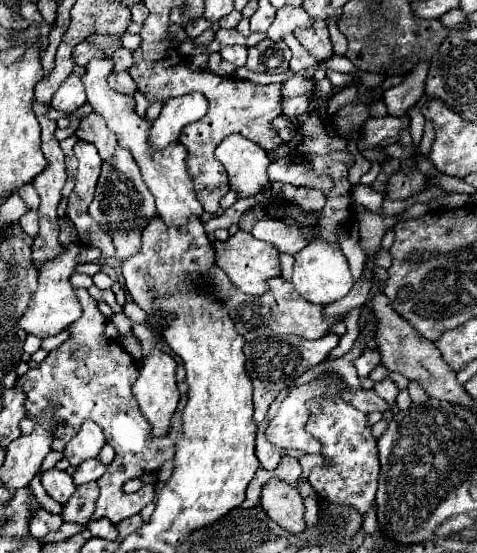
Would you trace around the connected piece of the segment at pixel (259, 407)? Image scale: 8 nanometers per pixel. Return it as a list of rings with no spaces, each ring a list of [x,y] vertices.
[[[333,332],[319,340],[305,340],[297,336],[277,336],[277,338],[255,338],[253,342],[247,342],[245,356],[247,356],[247,372],[253,380],[254,418],[257,418],[257,424],[261,424],[263,418],[266,418],[267,410],[275,402],[277,394],[289,384],[293,384],[311,366],[323,362],[337,344],[339,344],[339,336]]]

